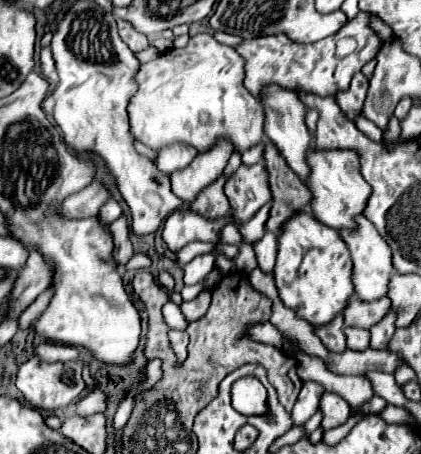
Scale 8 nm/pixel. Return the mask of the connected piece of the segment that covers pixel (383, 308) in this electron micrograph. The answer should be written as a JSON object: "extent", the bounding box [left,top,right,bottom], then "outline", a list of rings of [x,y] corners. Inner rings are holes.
{"extent":[345,298,391,328],"outline":[[[353,298],[349,302],[349,306],[345,308],[345,324],[357,326],[357,328],[371,328],[385,314],[389,314],[389,310],[391,310],[389,298],[379,298],[375,302],[361,302],[361,300]]]}

